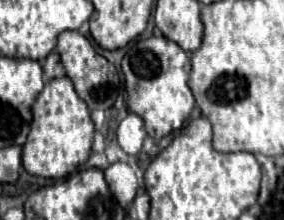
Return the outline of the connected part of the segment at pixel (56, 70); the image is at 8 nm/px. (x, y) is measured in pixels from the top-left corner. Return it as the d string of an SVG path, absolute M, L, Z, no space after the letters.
M51 52L45 62L43 62L43 72L47 78L61 78L65 76L65 68L61 66L61 60L59 60L59 54L57 52Z

